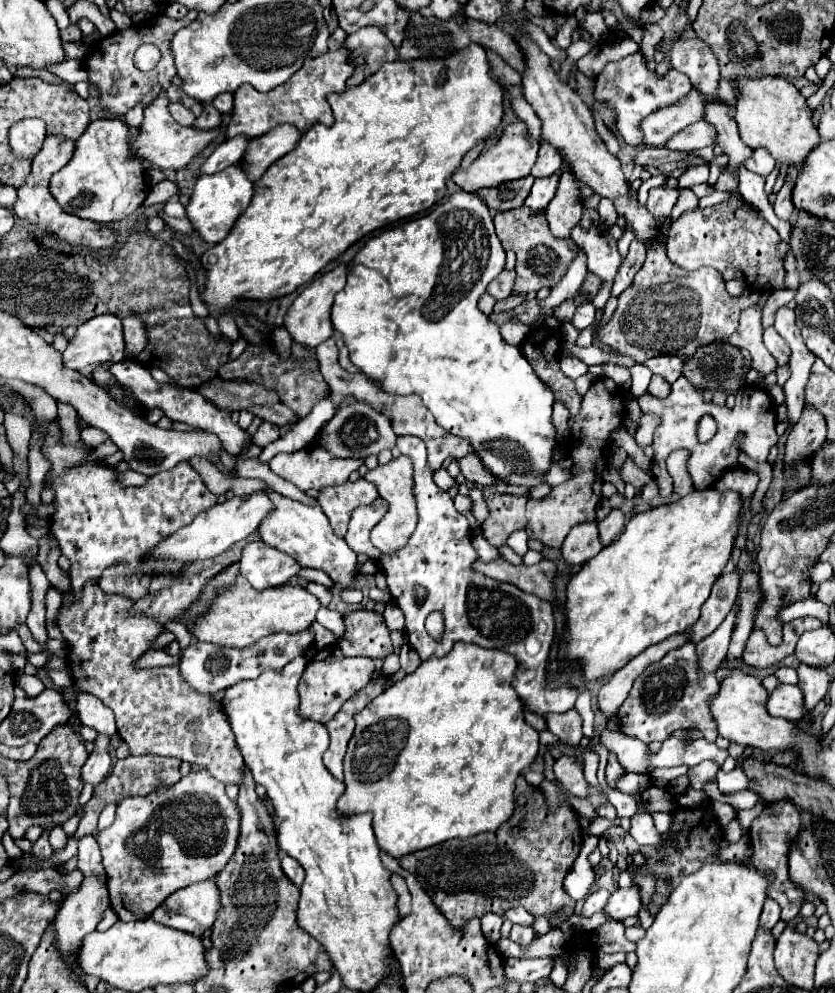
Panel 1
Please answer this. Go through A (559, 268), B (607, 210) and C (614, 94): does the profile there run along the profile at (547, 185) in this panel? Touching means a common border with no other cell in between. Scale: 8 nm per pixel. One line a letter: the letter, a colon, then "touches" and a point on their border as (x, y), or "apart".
A: touches (533, 210)
B: apart
C: apart

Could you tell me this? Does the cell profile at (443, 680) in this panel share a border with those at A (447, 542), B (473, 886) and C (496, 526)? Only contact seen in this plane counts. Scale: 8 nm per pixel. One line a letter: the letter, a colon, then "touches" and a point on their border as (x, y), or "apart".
A: touches (488, 648)
B: touches (454, 838)
C: apart

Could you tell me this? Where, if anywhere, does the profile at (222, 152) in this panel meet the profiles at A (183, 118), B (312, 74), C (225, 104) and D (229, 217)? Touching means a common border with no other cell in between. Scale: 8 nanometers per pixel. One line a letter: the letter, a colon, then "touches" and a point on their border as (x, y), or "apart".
A: apart
B: touches (238, 135)
C: apart
D: touches (221, 170)

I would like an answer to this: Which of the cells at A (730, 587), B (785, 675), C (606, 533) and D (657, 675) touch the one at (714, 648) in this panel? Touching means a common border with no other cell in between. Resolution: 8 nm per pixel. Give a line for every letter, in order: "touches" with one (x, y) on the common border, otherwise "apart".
A: touches (719, 624)
B: apart
C: apart
D: touches (698, 663)

